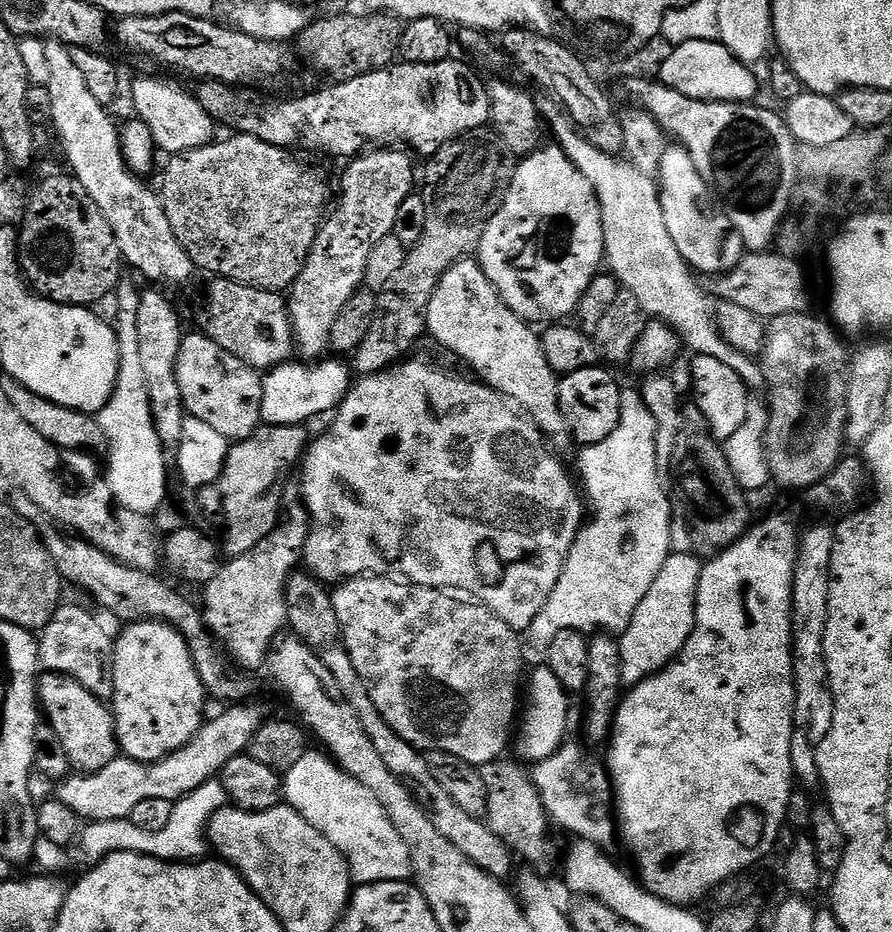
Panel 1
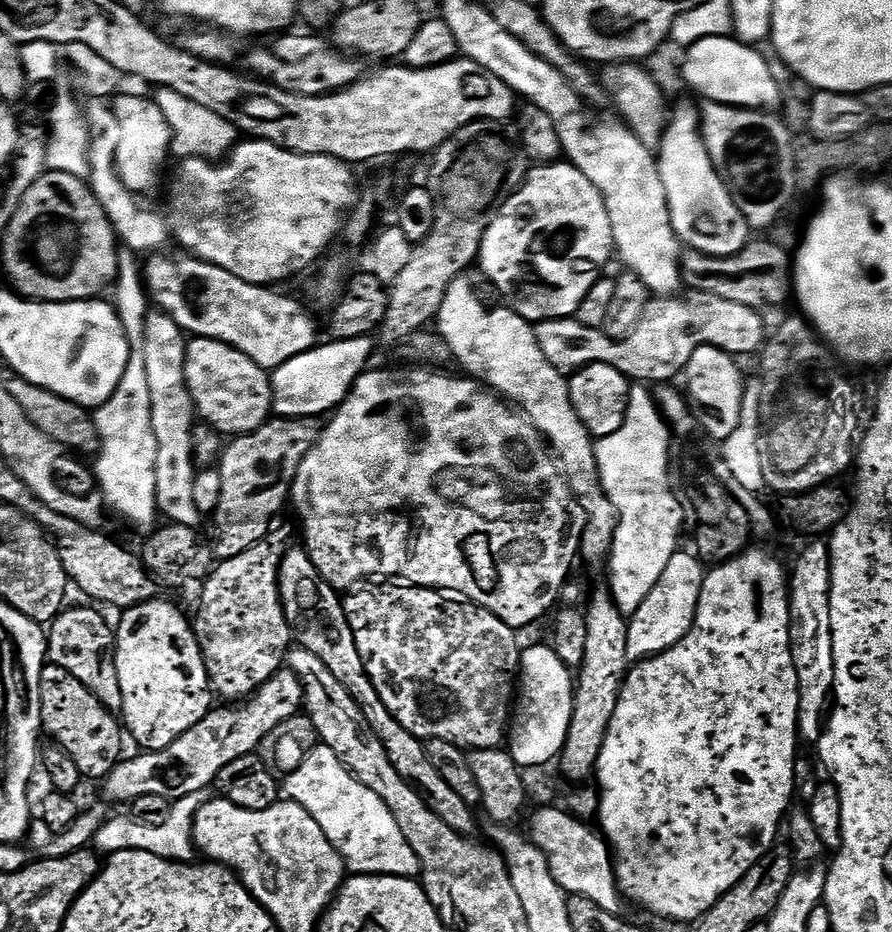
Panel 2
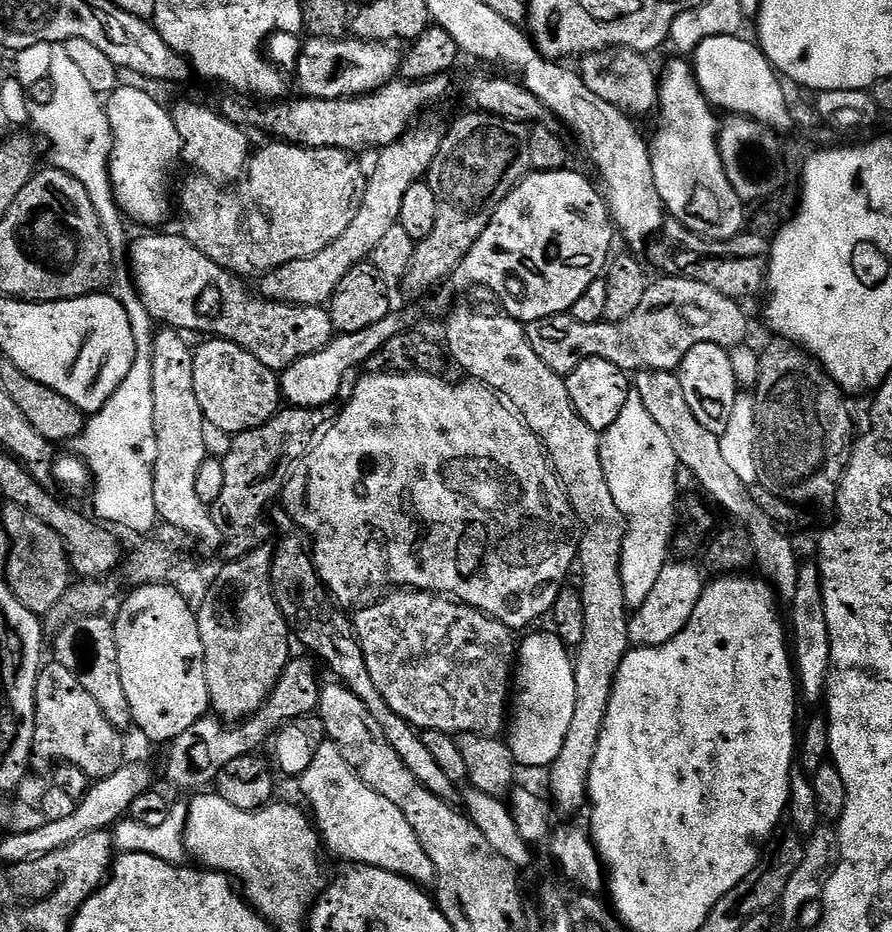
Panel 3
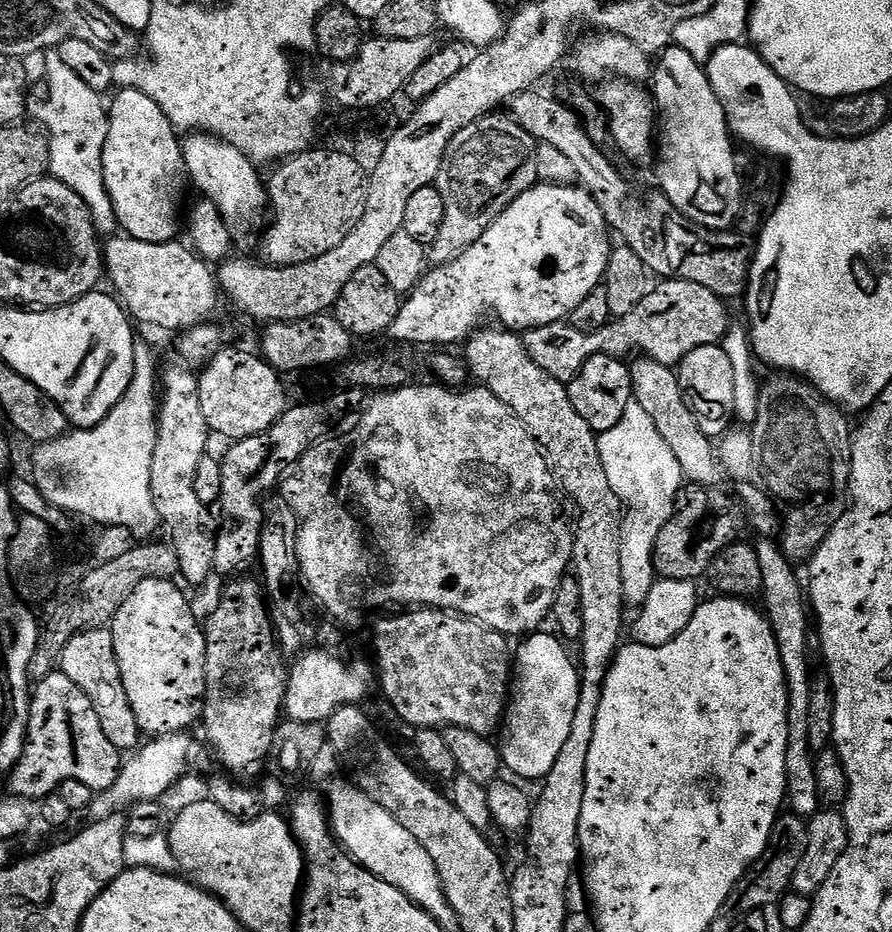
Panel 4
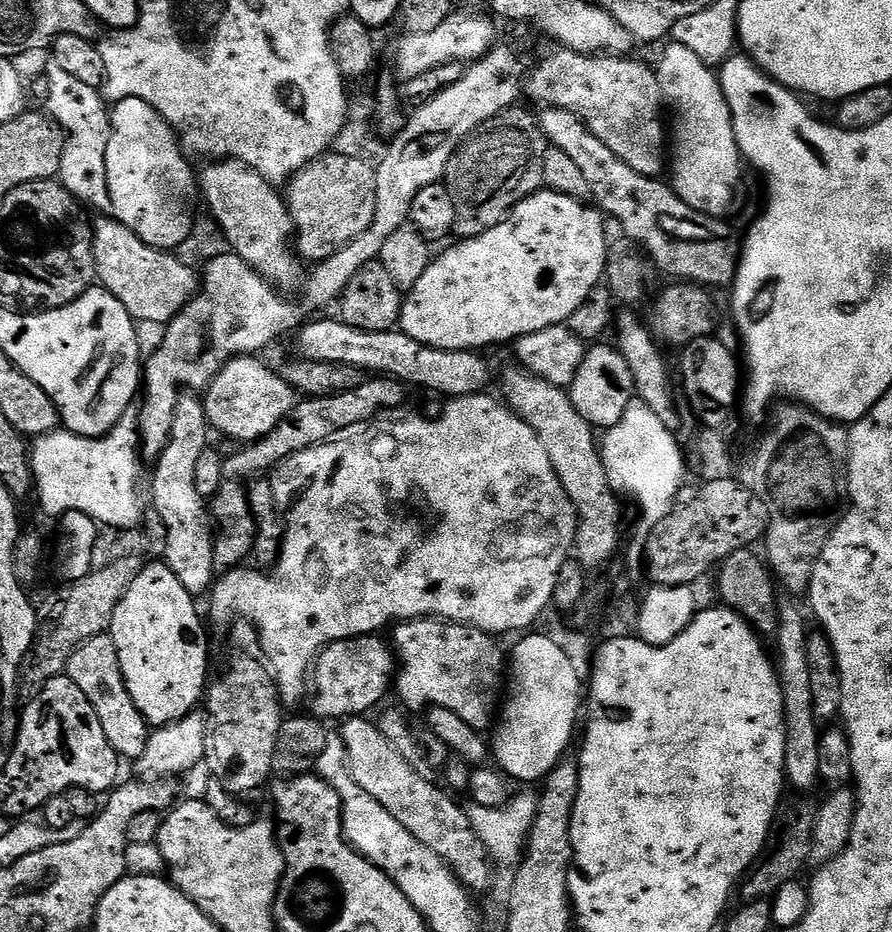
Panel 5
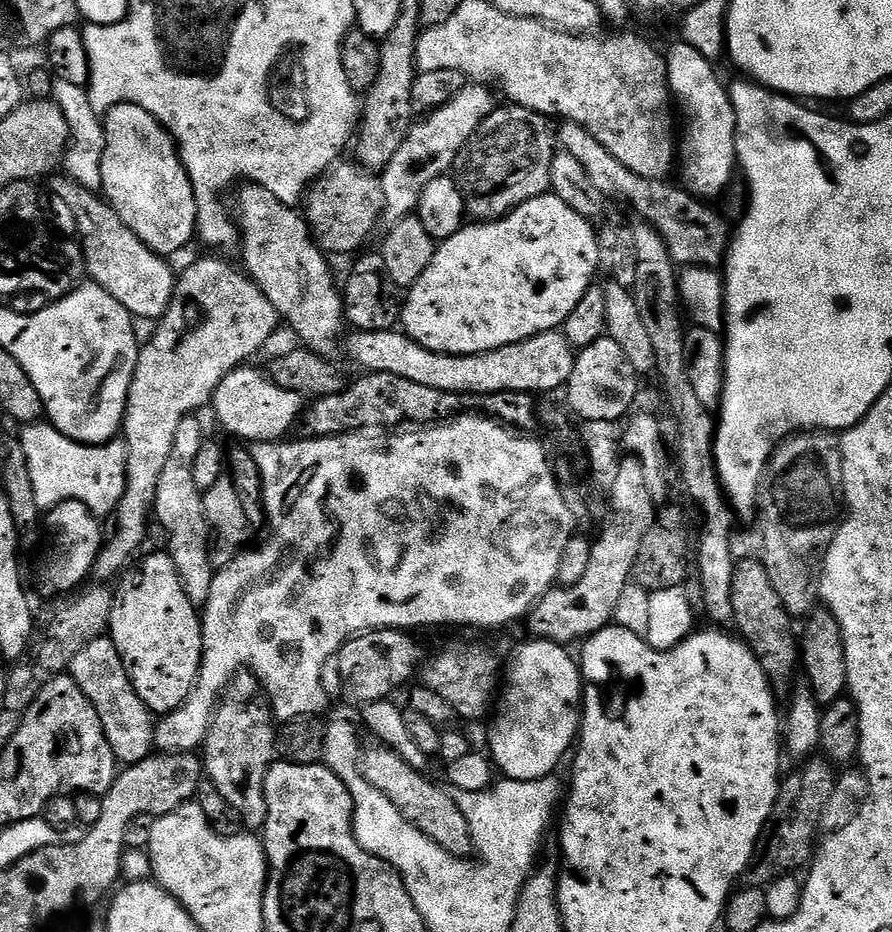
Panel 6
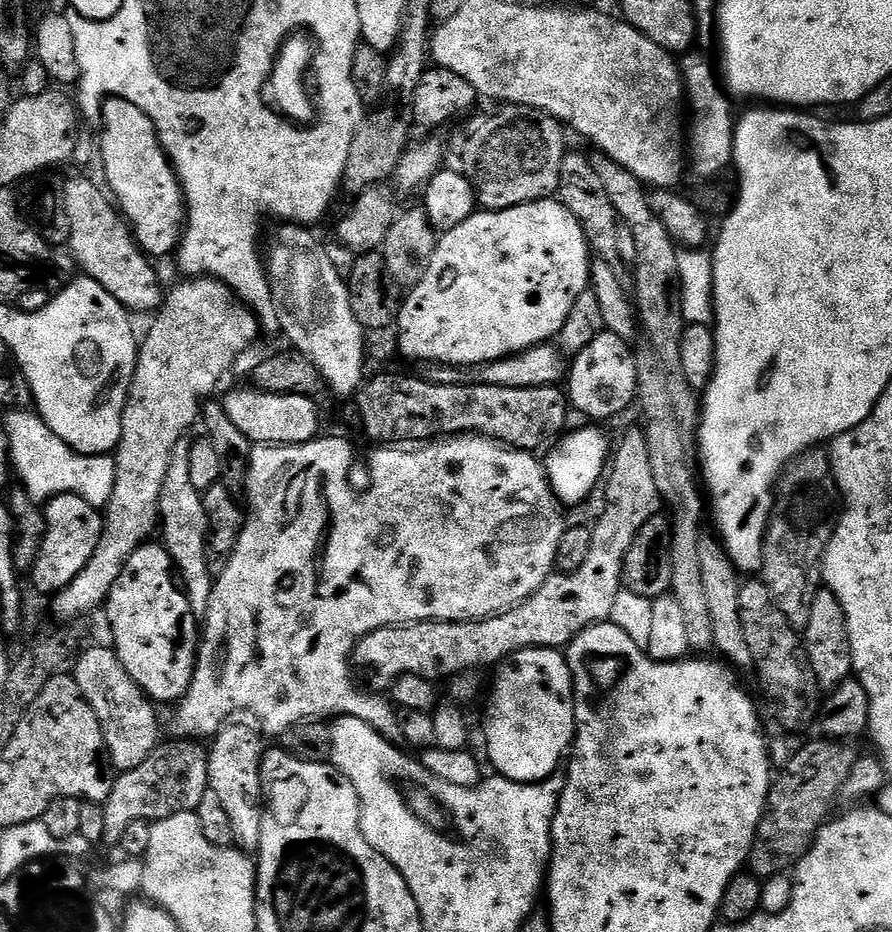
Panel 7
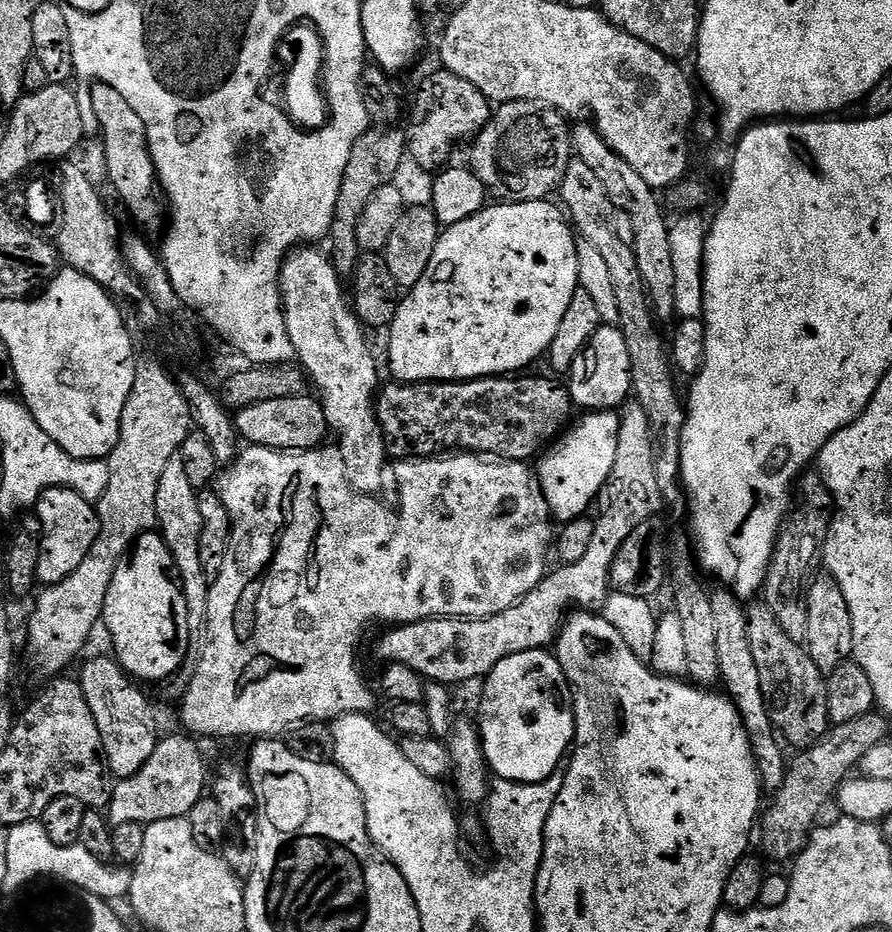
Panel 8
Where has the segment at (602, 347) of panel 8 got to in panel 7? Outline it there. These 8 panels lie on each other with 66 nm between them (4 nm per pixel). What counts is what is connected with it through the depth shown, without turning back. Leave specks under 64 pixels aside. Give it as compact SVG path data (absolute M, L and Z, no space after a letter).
M605 330L586 346L571 361L570 367L566 372L566 395L569 405L576 408L584 416L589 416L589 421L600 422L596 420L608 420L611 416L620 416L628 407L633 407L636 398L636 387L638 386L638 370L636 369L636 352L633 345L627 340L618 338L618 334Z

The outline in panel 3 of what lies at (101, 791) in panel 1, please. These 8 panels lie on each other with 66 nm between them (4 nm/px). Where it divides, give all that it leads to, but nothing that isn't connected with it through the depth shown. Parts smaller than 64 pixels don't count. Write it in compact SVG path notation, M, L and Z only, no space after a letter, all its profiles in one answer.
M289 659L286 670L282 670L282 678L278 678L270 698L249 720L229 727L219 718L205 718L194 722L194 726L190 726L186 734L178 734L178 738L171 741L167 749L168 765L165 766L164 772L168 775L169 782L174 787L188 792L187 794L207 789L215 785L218 774L226 766L230 766L234 758L253 755L260 750L256 748L262 747L268 739L269 743L286 722L311 717L320 707L320 688L318 683L316 684L316 672L312 669L313 661L308 660Z

